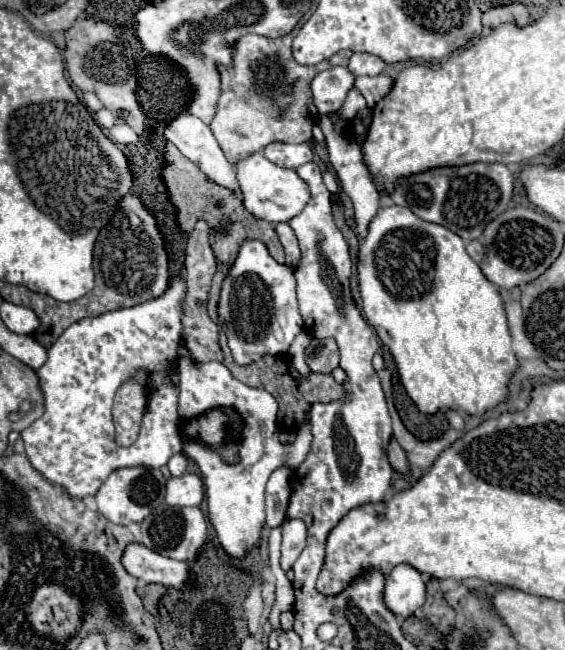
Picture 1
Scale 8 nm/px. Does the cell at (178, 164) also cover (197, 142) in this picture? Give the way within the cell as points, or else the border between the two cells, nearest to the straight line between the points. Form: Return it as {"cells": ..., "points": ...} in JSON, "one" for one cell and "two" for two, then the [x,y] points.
{"cells":"two","points":[[166,142],[175,145],[185,157],[188,157],[194,164],[197,164],[198,168],[214,184],[222,185],[229,190]]}

